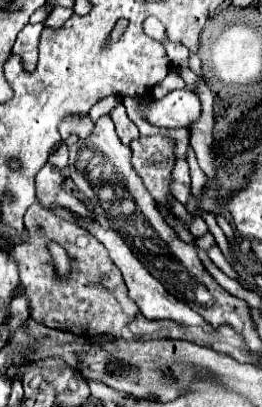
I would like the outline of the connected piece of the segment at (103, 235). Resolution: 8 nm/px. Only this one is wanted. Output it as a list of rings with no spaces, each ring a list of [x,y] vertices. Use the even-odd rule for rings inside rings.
[[[52,209],[52,213],[58,215],[58,217],[62,217],[62,219],[66,219],[66,221],[76,223],[76,225],[82,227],[82,229],[86,229],[88,233],[92,233],[92,235],[108,249],[108,255],[110,255],[112,263],[120,269],[120,273],[122,273],[122,277],[124,277],[124,283],[126,283],[126,287],[128,287],[128,297],[132,297],[132,299],[136,301],[136,305],[140,307],[140,313],[142,313],[146,319],[154,319],[154,321],[158,321],[158,319],[172,319],[172,321],[176,321],[176,323],[180,323],[180,325],[196,325],[196,327],[204,327],[206,331],[212,331],[212,327],[210,327],[210,323],[208,323],[206,319],[202,319],[202,317],[200,317],[196,311],[192,311],[188,305],[184,305],[182,301],[178,301],[176,297],[172,297],[172,295],[162,287],[162,283],[160,283],[158,279],[154,279],[154,277],[148,273],[148,269],[134,257],[134,253],[130,251],[130,247],[122,241],[122,237],[120,237],[116,231],[112,231],[112,229],[108,229],[108,227],[106,227],[106,229],[100,227],[96,219],[72,215],[72,213],[66,211],[66,209]]]

